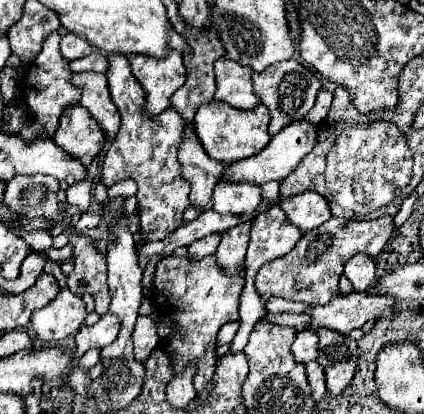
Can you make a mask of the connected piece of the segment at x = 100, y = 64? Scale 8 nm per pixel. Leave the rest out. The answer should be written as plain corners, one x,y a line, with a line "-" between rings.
89,54
89,56
73,60
71,68
73,68
73,72
85,72
85,70
105,72
107,70
107,58
103,54

